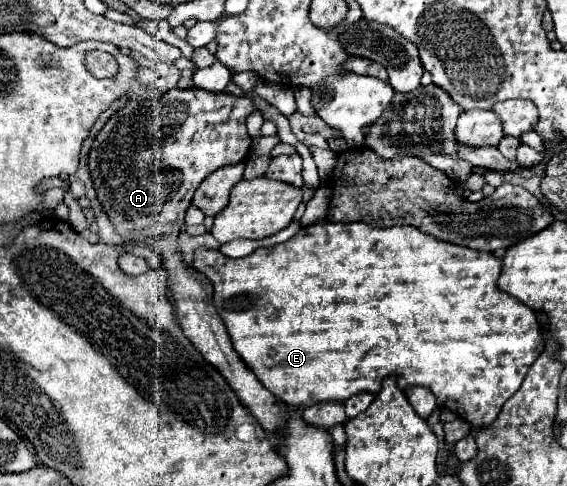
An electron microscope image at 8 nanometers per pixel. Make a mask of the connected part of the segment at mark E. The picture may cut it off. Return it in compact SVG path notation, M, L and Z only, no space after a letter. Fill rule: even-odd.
M322 219L308 227L302 227L286 243L280 243L270 249L258 249L256 253L242 259L230 259L218 249L196 247L192 267L210 279L214 289L214 307L228 329L236 353L244 359L244 363L254 371L254 375L268 391L272 391L278 399L292 407L312 407L312 403L324 401L346 401L354 393L362 391L378 393L380 379L394 375L400 389L406 389L408 385L428 387L436 395L440 407L456 411L464 421L472 425L490 425L500 413L500 407L520 389L530 365L540 355L538 345L542 343L542 331L538 317L522 301L512 295L506 295L496 287L496 281L500 277L500 259L496 259L492 253L482 253L468 247L438 241L420 233L412 225L380 227L368 223L332 223L328 219Z

